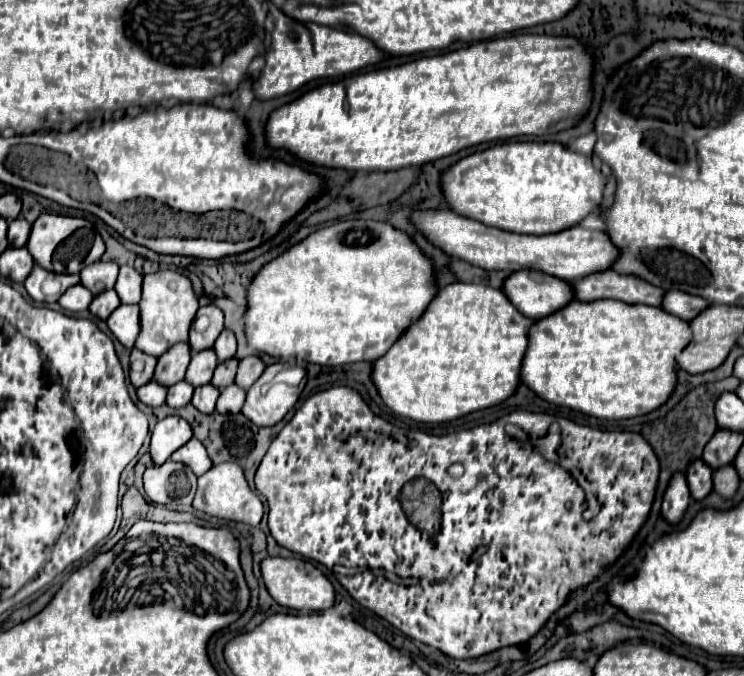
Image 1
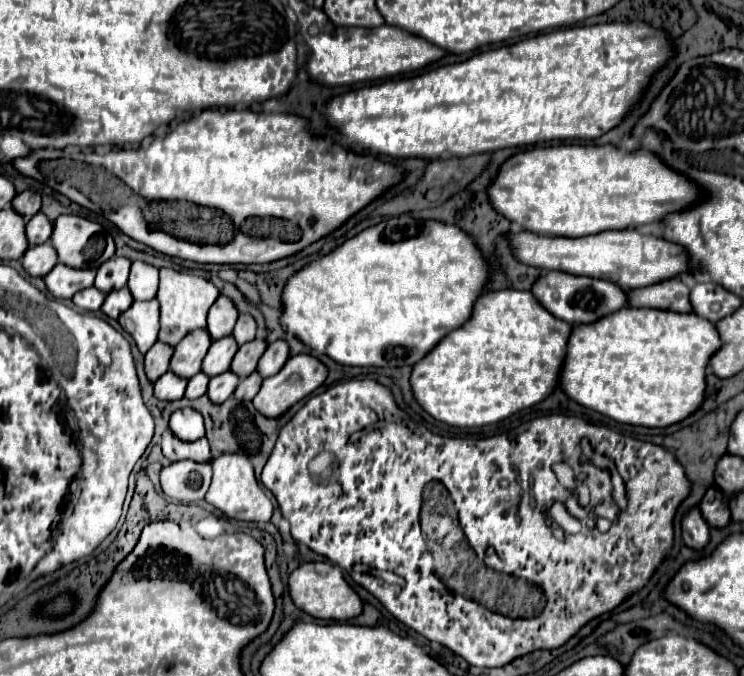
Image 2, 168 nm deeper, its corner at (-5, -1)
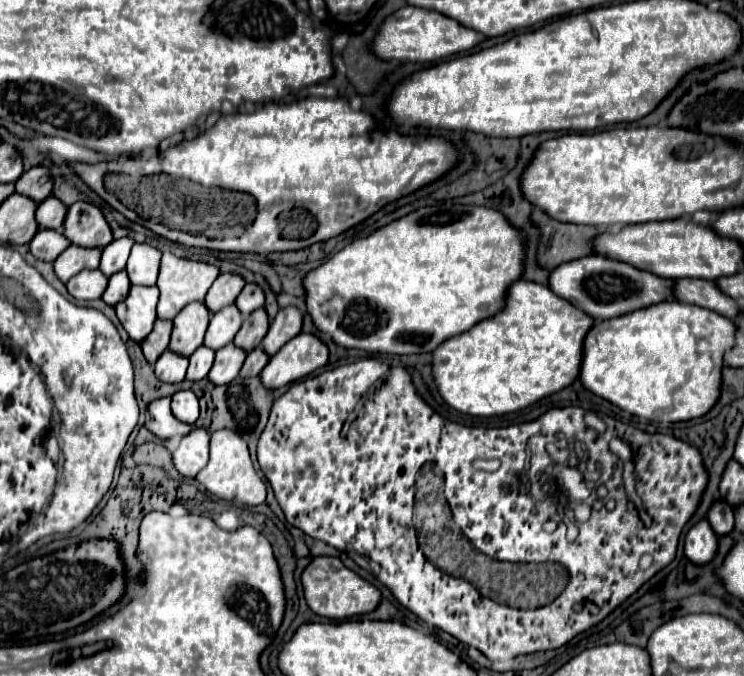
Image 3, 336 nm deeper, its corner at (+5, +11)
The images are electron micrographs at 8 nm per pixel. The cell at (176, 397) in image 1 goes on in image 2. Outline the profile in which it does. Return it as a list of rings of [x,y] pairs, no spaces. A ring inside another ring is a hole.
[[[198,372],[194,378],[188,380],[188,388],[186,388],[186,398],[198,398],[202,394],[206,394],[210,376],[206,376],[204,372]]]

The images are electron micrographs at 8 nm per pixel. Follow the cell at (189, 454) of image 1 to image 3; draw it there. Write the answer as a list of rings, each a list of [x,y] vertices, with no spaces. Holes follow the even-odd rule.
[[[160,398],[154,400],[148,406],[148,416],[146,416],[146,428],[158,436],[160,440],[170,440],[174,436],[186,436],[192,426],[176,420],[170,412],[170,398]]]

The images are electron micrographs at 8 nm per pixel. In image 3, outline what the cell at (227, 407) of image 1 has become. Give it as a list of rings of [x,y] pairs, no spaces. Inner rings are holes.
[[[254,348],[252,352],[248,352],[246,360],[244,360],[244,366],[240,370],[240,378],[252,378],[252,376],[258,376],[260,370],[268,364],[268,356],[262,348]]]

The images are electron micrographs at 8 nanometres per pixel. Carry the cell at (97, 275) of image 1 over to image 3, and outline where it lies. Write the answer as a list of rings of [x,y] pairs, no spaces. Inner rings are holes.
[[[120,238],[120,240],[114,240],[112,244],[108,244],[100,256],[100,266],[98,266],[100,272],[104,272],[104,276],[112,276],[112,274],[124,270],[132,244],[134,244],[132,238]]]

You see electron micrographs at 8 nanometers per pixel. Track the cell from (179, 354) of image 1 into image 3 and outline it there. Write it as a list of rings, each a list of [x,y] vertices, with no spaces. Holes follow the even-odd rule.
[[[192,302],[172,322],[174,322],[174,330],[168,350],[184,358],[192,356],[194,350],[202,346],[204,332],[210,322],[208,308],[202,302]]]

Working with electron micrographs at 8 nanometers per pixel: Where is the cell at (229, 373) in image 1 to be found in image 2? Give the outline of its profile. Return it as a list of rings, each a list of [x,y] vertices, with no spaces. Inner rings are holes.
[[[254,338],[252,342],[242,344],[232,360],[232,366],[230,366],[232,372],[236,372],[240,378],[250,376],[256,370],[258,360],[266,352],[266,348],[268,348],[268,344],[264,338]]]

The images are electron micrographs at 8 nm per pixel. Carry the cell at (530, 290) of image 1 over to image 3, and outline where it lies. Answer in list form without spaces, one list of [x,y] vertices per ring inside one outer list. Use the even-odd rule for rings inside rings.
[[[584,256],[554,268],[550,272],[548,286],[556,296],[584,310],[594,320],[608,320],[608,318],[622,316],[626,312],[668,300],[670,298],[668,292],[672,290],[672,280],[642,272],[634,266],[628,266],[624,262],[614,262],[602,256]]]

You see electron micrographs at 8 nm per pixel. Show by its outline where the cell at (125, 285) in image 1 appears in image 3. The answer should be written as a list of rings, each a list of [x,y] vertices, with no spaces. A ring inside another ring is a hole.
[[[134,244],[126,264],[130,282],[140,286],[154,286],[160,268],[160,256],[162,254],[150,244]]]

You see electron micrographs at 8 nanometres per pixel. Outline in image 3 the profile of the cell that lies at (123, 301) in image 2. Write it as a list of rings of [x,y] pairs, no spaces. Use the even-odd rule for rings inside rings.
[[[122,270],[122,272],[116,272],[116,274],[110,276],[108,288],[104,290],[102,300],[104,300],[106,304],[114,306],[114,304],[118,304],[120,300],[124,300],[124,298],[128,296],[128,288],[130,288],[130,280],[128,280],[126,272],[124,272],[124,270]]]

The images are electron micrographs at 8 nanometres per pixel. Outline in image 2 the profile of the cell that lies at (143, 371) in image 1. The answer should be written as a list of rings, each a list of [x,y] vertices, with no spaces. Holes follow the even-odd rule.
[[[156,342],[150,348],[150,352],[146,352],[144,368],[146,368],[146,376],[150,378],[150,382],[156,382],[164,372],[168,372],[172,354],[174,354],[174,348],[164,342]]]

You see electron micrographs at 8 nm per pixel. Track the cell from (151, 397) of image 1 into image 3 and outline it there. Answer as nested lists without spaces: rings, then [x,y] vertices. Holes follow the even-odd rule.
[[[166,350],[154,364],[154,372],[156,372],[156,378],[160,382],[166,382],[166,384],[174,384],[174,382],[182,382],[184,380],[184,374],[186,374],[186,368],[188,368],[188,358],[184,356],[178,356],[170,350]]]

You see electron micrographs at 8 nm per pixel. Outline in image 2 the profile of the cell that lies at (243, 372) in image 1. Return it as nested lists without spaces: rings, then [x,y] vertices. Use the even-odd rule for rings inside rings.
[[[276,340],[268,346],[268,350],[264,352],[264,356],[260,358],[258,362],[258,372],[260,376],[268,378],[268,376],[274,376],[284,364],[286,360],[290,358],[290,346],[286,340]]]

